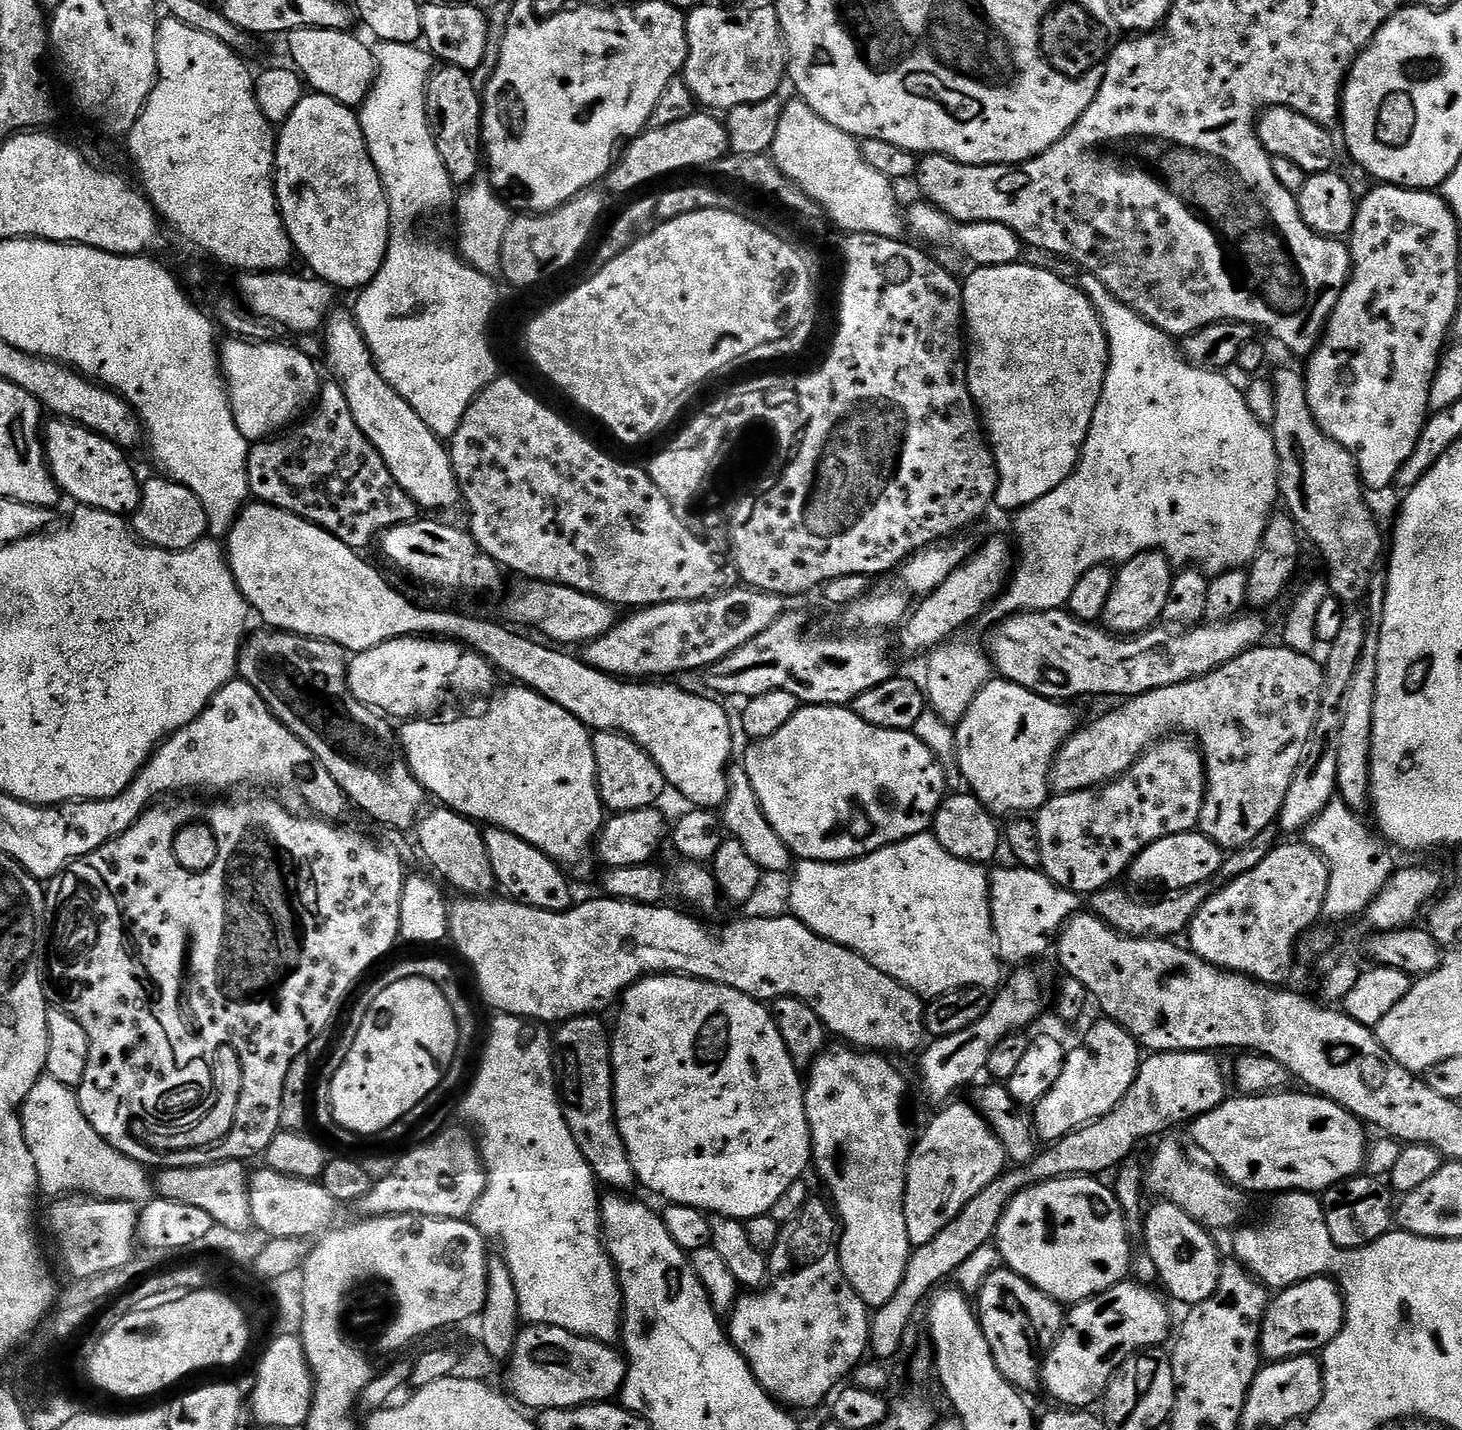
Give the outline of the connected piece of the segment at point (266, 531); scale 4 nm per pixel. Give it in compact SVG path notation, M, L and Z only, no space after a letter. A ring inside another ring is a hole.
M252 502L241 511L240 515L236 517L236 521L226 533L226 555L228 557L228 565L234 574L234 582L238 586L238 590L246 598L249 609L253 613L256 612L265 620L269 629L278 632L292 632L296 636L309 636L310 638L318 638L319 640L329 640L343 648L345 653L355 654L358 652L365 652L366 650L374 650L374 646L382 646L382 642L388 640L396 640L398 637L404 636L423 636L425 638L439 638L450 639L454 642L461 643L468 647L471 651L479 653L488 663L497 670L502 670L510 677L516 679L523 687L531 688L533 692L539 693L540 696L546 697L548 701L553 701L556 705L562 706L570 714L574 714L584 725L593 731L616 731L623 732L624 735L631 737L633 741L644 752L650 754L652 760L662 770L665 783L672 787L674 786L680 795L688 800L688 804L697 808L711 808L713 810L723 807L724 800L728 796L728 776L727 768L733 759L732 744L734 738L732 736L732 726L728 718L727 712L723 706L718 704L713 697L704 695L698 696L692 692L688 692L678 686L672 685L672 682L635 682L632 680L611 676L607 672L598 671L594 667L590 667L587 663L579 657L574 658L570 654L566 654L564 650L546 645L541 641L534 641L526 638L516 632L507 630L506 627L492 622L486 618L478 618L476 616L468 616L462 612L454 612L452 610L444 610L442 608L428 608L420 606L412 602L408 597L398 592L393 586L384 578L383 574L379 572L372 564L367 564L363 560L361 553L355 548L346 546L346 542L342 542L338 538L334 538L334 534L330 534L326 530L322 530L318 526L314 526L310 522L306 522L301 516L296 516L292 512L287 512L281 508L274 507L273 504L265 504L263 502Z

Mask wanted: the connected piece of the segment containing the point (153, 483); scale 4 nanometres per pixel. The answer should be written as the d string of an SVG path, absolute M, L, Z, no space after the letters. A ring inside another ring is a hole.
M144 480L141 502L130 517L130 527L137 540L149 544L151 548L161 548L177 552L194 546L205 539L210 532L210 521L198 494L175 480Z

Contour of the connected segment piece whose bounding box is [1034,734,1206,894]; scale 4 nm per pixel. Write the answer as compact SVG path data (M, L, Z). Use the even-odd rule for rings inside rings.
M1172 734L1167 738L1161 738L1156 741L1152 747L1148 748L1132 763L1132 768L1125 772L1123 776L1119 776L1117 780L1113 780L1090 792L1071 792L1065 796L1059 794L1053 795L1044 804L1044 807L1035 813L1034 823L1036 826L1036 837L1038 838L1038 846L1040 847L1040 868L1045 876L1051 878L1058 887L1066 892L1075 892L1077 894L1091 894L1109 887L1120 875L1127 873L1131 869L1132 861L1136 859L1138 853L1143 848L1149 848L1154 842L1158 842L1167 836L1174 834L1182 834L1183 832L1191 832L1199 825L1200 811L1204 805L1204 793L1206 791L1206 777L1204 774L1204 757L1200 751L1200 745L1195 739L1189 738L1184 734Z

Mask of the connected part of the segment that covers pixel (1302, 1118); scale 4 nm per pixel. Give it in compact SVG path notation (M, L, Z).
M1281 1090L1263 1096L1240 1094L1237 1095L1237 1100L1235 1098L1225 1100L1214 1110L1193 1120L1190 1125L1193 1142L1213 1160L1211 1163L1215 1171L1245 1194L1251 1192L1320 1194L1336 1184L1341 1184L1343 1180L1361 1175L1365 1167L1370 1140L1369 1137L1364 1137L1366 1128L1362 1121L1333 1100L1317 1096L1311 1090L1292 1091Z

